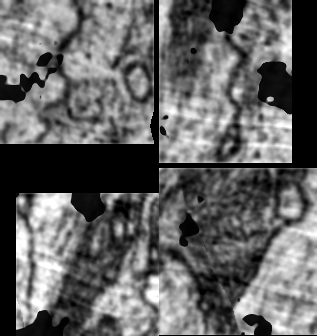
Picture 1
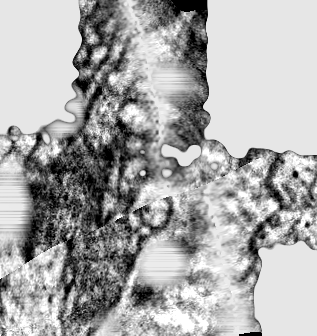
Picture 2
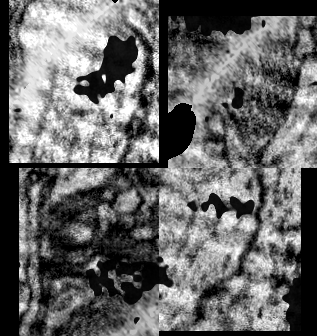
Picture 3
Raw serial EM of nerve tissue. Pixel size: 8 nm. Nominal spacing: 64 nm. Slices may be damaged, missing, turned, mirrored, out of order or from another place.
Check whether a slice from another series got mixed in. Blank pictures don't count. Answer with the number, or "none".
none

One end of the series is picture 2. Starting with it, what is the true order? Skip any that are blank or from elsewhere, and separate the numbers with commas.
2, 1, 3

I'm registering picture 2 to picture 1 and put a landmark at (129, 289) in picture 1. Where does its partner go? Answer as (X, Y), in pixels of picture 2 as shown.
(104, 107)

